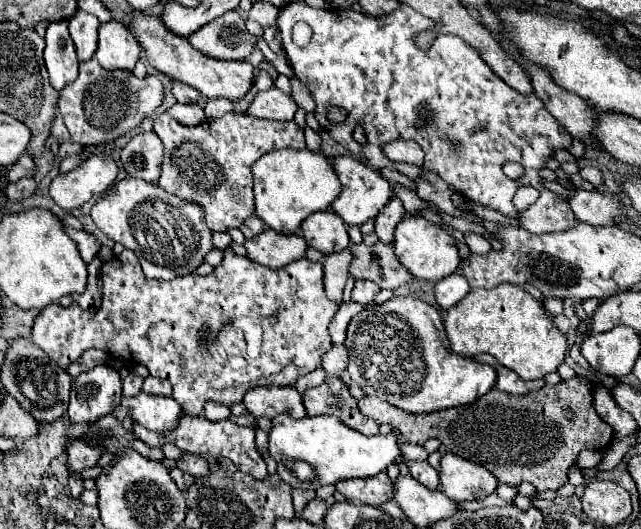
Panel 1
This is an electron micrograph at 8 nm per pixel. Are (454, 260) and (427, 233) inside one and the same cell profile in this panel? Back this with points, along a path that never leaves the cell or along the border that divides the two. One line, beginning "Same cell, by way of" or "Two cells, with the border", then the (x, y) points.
Same cell, by way of (436, 253)

